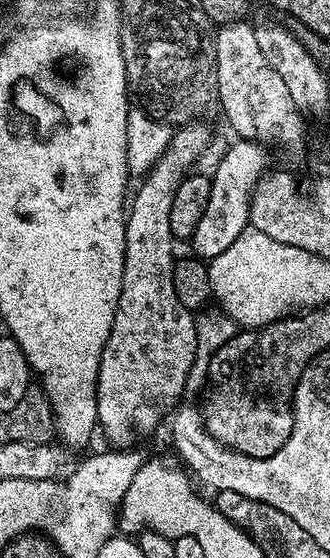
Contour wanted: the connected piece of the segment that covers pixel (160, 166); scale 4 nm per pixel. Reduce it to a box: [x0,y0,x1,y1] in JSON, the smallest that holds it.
[97,123,211,447]

